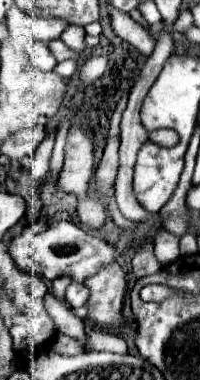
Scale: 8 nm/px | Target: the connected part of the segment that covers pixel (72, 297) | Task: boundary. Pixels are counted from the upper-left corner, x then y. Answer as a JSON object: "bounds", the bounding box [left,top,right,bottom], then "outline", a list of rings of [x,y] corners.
{"bounds":[66,283,88,307],"outline":[[[74,283],[68,285],[66,301],[70,303],[70,307],[82,307],[86,303],[86,299],[88,299],[88,291],[84,285],[82,287],[74,287]]]}

